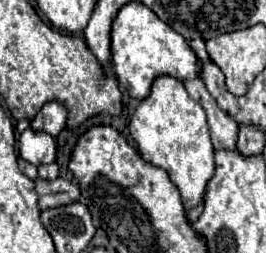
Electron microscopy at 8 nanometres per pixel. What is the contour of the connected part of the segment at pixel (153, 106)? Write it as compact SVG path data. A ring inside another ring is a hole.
M157 76L153 80L151 94L139 102L135 114L131 116L129 132L139 146L143 160L169 174L171 182L181 192L183 206L187 210L197 206L215 172L215 162L205 112L189 98L183 82L173 76Z

